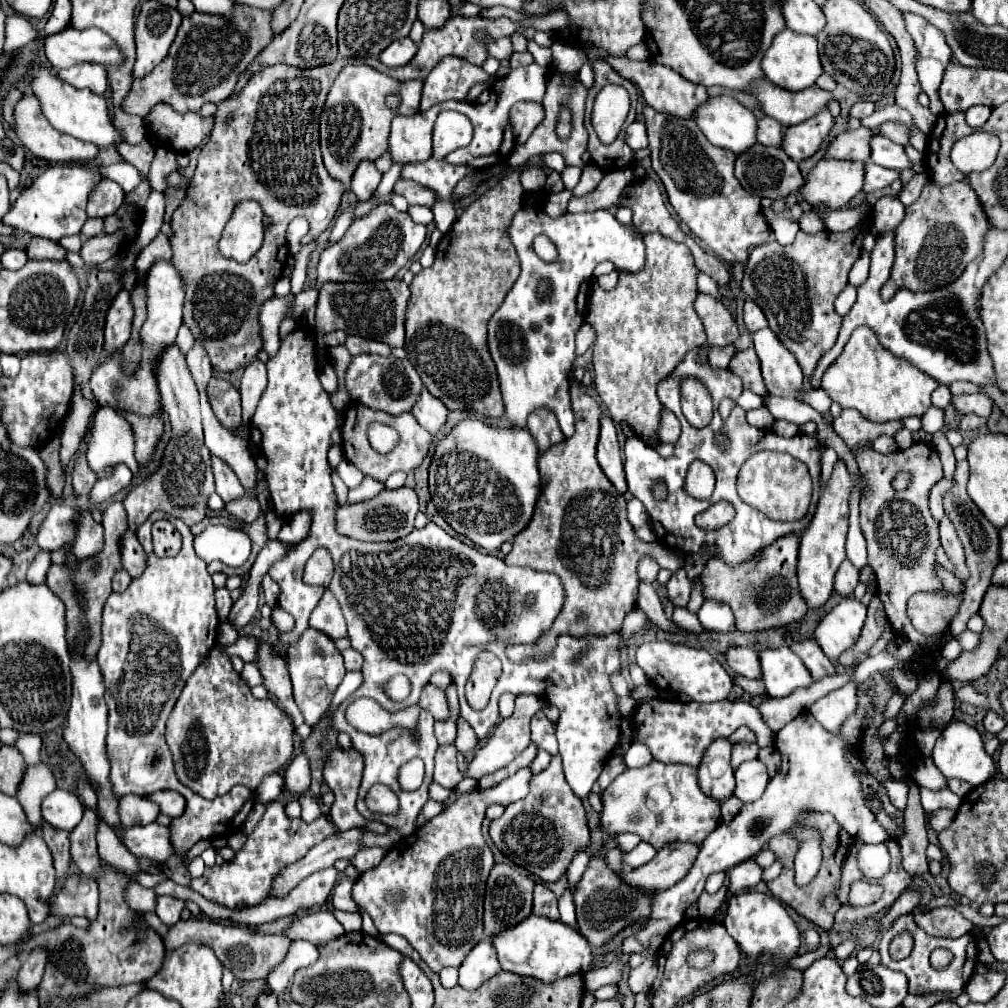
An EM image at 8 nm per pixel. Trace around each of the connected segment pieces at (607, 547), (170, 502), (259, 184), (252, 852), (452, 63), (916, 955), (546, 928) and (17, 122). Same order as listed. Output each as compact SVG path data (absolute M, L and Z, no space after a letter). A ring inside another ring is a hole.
M574 383L570 387L570 397L576 431L572 437L538 455L542 493L536 501L532 521L515 536L512 550L504 561L510 566L548 571L562 579L566 601L550 631L578 639L590 635L606 637L610 633L618 633L626 613L636 607L636 565L642 555L652 555L660 567L666 567L672 573L680 569L682 563L670 547L662 543L644 543L634 537L634 529L626 519L624 497L614 489L614 485L610 485L602 469L598 469L598 461L594 461L600 405ZM566 605L578 605L578 609Z
M172 343L162 349L162 353L156 357L154 373L156 373L162 411L166 411L170 417L172 439L166 447L160 469L148 481L134 487L124 499L124 507L128 513L128 527L132 531L136 531L138 525L142 525L142 521L146 521L146 517L150 517L150 513L156 509L176 515L188 527L192 527L206 515L208 511L206 501L210 493L214 493L214 477L212 477L210 457L208 457L210 453L208 447L204 445L204 435L202 435L198 389L188 371L186 355L180 351L178 343Z
M340 57L336 59L334 63L330 65L322 65L318 69L296 69L296 67L286 67L286 65L276 65L276 67L268 67L266 71L260 71L256 73L248 83L246 83L246 89L242 89L236 99L228 99L226 103L220 103L220 109L216 111L214 119L216 119L216 127L212 131L212 137L210 141L202 147L202 153L198 157L198 167L196 167L196 175L192 177L190 181L190 187L186 189L186 197L182 201L182 205L174 211L172 215L172 221L170 221L170 227L172 227L172 237L170 237L170 245L172 245L172 251L174 251L174 261L186 281L186 301L184 301L184 323L192 329L194 333L194 339L196 341L202 341L202 345L206 347L208 355L210 355L210 361L212 361L212 367L216 371L236 371L248 363L252 363L256 359L256 355L262 351L262 333L260 333L260 321L258 321L258 309L270 299L274 297L274 285L276 281L282 277L284 273L284 267L286 267L286 259L288 259L288 243L286 243L286 229L288 229L288 223L296 217L296 215L302 215L308 219L310 223L310 231L302 237L302 245L310 243L312 239L316 239L322 231L326 231L332 223L332 219L336 217L336 211L338 211L338 205L340 205L340 199L342 199L342 193L344 193L344 185L342 181L334 179L326 167L324 167L324 161L322 161L322 155L320 155L320 143L318 143L318 117L320 117L320 111L324 107L324 99L328 95L328 89L330 85L334 83L334 79L338 77L340 69L348 63L348 59ZM242 199L254 199L260 203L262 211L266 217L270 217L270 225L266 227L266 233L264 233L264 245L260 247L260 251L248 261L248 263L238 263L234 259L226 259L222 257L222 253L218 251L218 241L222 237L222 231L226 227L226 223L230 221L232 213L234 213L234 207L236 203L240 203Z
M272 801L266 805L266 813L258 821L254 833L248 835L244 849L240 853L236 853L236 857L232 861L214 865L212 869L206 869L206 875L192 879L190 889L198 891L206 899L218 901L232 909L258 905L260 901L266 899L272 877L282 867L302 859L314 845L318 845L318 841L324 841L336 833L340 833L340 831L334 829L326 817L318 817L314 823L306 823L300 817L292 819L286 815L286 805L282 801Z
M452 55L444 57L424 81L420 109L426 111L442 101L454 97L466 97L468 89L476 83L492 87L494 77L488 75L482 67L476 67L462 57L452 57Z
M906 913L906 915L898 917L898 919L892 923L892 927L882 935L880 945L878 945L878 951L880 951L880 957L882 957L882 965L886 965L886 967L892 969L892 971L900 971L900 973L904 973L904 975L908 977L908 985L910 985L908 991L914 993L914 995L936 993L936 995L950 995L950 999L956 999L956 997L960 997L960 995L964 993L966 981L968 981L968 977L972 975L972 971L974 971L974 967L976 967L976 963L978 963L978 949L976 949L976 943L974 943L974 939L972 939L970 935L964 935L964 937L960 937L960 939L928 937L928 935L916 925L912 913ZM902 929L906 929L906 931L910 931L910 933L914 935L914 949L912 949L912 953L910 953L906 959L894 961L894 959L888 955L888 941L890 941L896 933L900 933ZM938 947L950 949L950 951L954 953L950 965L944 967L944 969L934 969L934 967L930 965L930 953L932 953L934 949L938 949Z
M530 915L518 925L498 931L490 937L498 961L504 971L518 973L518 975L528 975L528 977L538 977L546 983L566 977L576 971L588 971L590 961L592 961L592 945L572 927L568 927L562 921L552 921L540 915Z
M24 95L16 107L14 107L14 133L16 137L22 141L22 145L32 151L36 157L46 159L46 161L72 161L72 163L80 163L80 161L92 161L92 157L96 157L98 147L86 141L80 141L76 137L68 137L58 133L54 127L50 127L50 123L42 117L42 111L38 109L38 101L32 99L32 95Z

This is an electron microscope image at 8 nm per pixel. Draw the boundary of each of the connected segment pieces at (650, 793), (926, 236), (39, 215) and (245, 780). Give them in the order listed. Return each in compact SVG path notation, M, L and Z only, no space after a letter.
M652 761L638 769L626 769L602 791L600 825L610 835L636 833L654 849L662 849L670 843L702 845L718 827L718 821L720 803L702 793L696 781L696 769L690 765L664 765Z
M928 181L920 199L906 207L906 217L894 231L896 261L892 277L882 289L882 297L890 299L898 287L936 289L938 285L946 285L946 281L954 281L954 277L960 277L962 269L982 253L988 229L990 225L982 207L966 181L948 187L936 187Z
M50 165L32 181L32 185L22 189L12 209L2 217L2 223L30 235L48 237L52 241L60 241L68 235L82 235L82 225L86 223L86 197L100 179L102 177L98 173L74 165Z
M216 645L188 677L178 703L170 713L166 725L166 743L172 751L178 779L204 799L214 799L228 793L234 785L246 785L250 789L256 789L264 775L282 771L294 753L292 731L292 723L270 699L256 699L250 693L246 681L234 671L230 657L220 649L220 645Z

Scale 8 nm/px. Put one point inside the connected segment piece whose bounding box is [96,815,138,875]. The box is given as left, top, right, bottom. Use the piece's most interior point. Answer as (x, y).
(111, 850)

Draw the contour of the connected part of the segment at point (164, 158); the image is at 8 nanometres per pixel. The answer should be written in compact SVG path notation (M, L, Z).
M168 147L157 148L148 174L152 189L165 192L170 187L166 177L176 170L176 153L172 149L168 149Z

